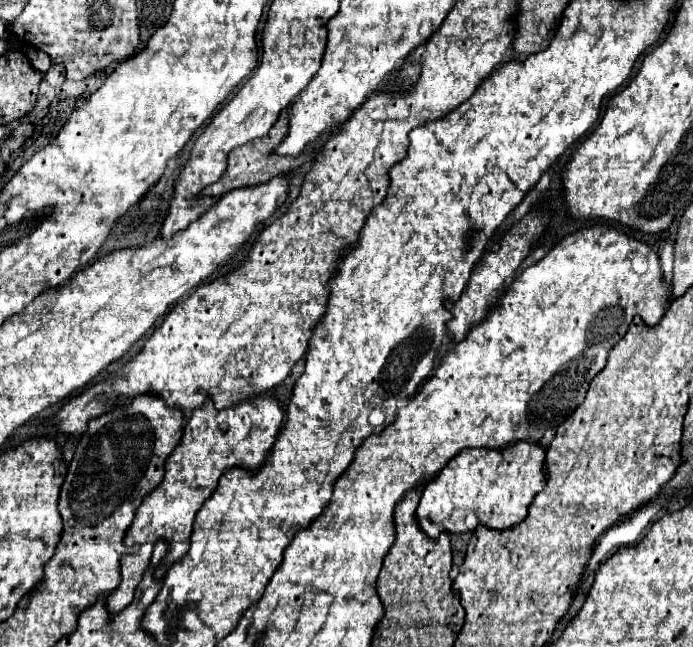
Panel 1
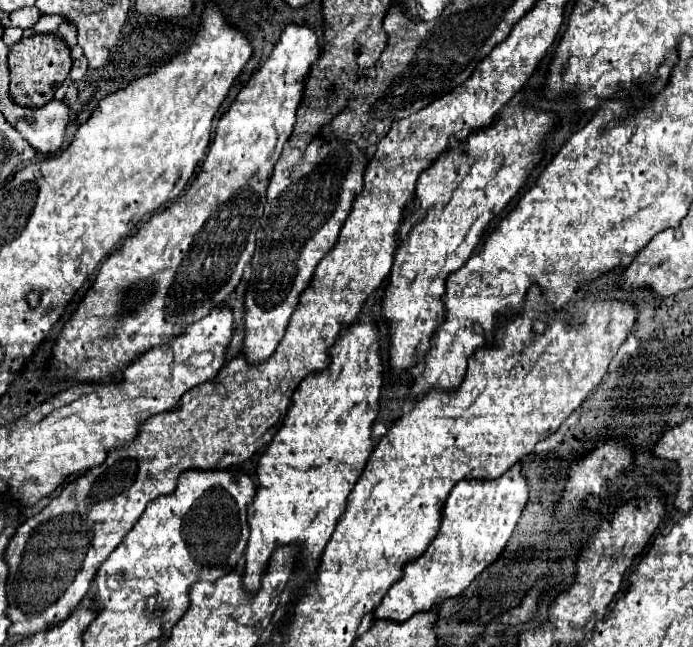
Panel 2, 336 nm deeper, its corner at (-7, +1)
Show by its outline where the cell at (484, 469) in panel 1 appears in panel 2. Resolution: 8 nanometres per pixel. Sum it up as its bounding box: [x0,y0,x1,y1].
[373,463,527,621]

